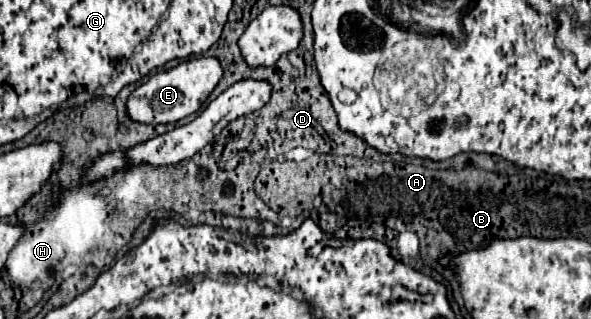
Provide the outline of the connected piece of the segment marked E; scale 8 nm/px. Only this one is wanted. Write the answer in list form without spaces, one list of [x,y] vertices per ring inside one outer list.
[[[193,58],[177,64],[171,70],[157,72],[137,90],[131,92],[127,100],[127,116],[133,122],[153,124],[153,126],[177,122],[189,114],[195,114],[205,104],[205,100],[221,80],[221,76],[223,76],[221,64],[215,58]]]

